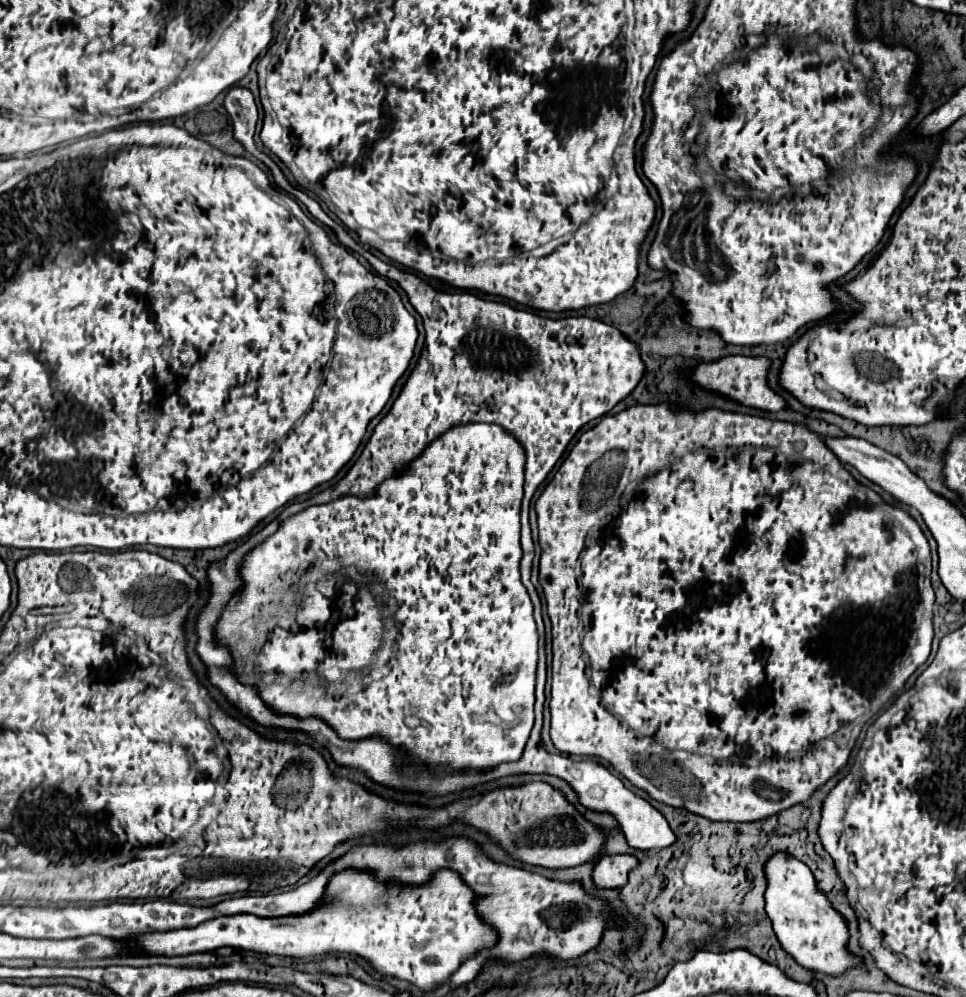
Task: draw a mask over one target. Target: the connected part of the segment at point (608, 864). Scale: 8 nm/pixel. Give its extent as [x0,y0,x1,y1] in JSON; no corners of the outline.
[592,854,638,888]

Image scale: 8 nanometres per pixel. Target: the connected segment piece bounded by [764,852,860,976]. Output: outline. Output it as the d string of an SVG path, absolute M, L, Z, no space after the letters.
M786 852L772 854L772 858L766 860L766 882L766 914L772 920L782 948L792 954L798 964L808 970L838 976L860 962L856 956L846 952L848 928L844 918L816 888L816 880L804 862Z

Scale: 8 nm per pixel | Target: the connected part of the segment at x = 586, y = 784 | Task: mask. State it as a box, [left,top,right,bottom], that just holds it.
[490,602,676,850]

